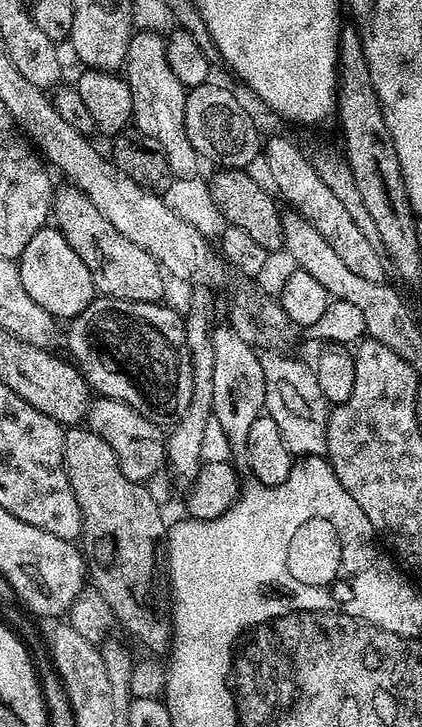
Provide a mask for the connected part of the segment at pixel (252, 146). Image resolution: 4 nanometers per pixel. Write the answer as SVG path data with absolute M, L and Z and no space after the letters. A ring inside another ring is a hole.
M205 82L187 89L184 97L186 138L194 146L197 157L213 160L220 168L247 169L262 152L262 136L250 114L242 110L231 87ZM261 139L261 140L260 140Z

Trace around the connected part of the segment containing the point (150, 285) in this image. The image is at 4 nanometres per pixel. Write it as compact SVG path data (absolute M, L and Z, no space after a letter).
M71 186L63 187L55 189L51 219L66 242L70 242L74 254L78 254L82 262L86 262L97 293L126 302L155 304L163 301L166 272L160 267L160 263L146 254L142 246L134 246L130 238L118 234L118 230L114 230L114 225L106 219L106 214L102 214L102 210L98 210L98 206L94 206L94 202L90 202L86 194L82 194L82 190Z

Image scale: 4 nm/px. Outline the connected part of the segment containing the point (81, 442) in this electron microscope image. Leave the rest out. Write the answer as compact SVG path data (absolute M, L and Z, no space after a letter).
M72 426L65 431L64 469L82 510L82 540L88 543L87 555L97 560L96 569L90 572L91 587L106 598L106 606L110 606L115 623L119 627L121 624L142 647L149 648L152 654L167 653L172 646L172 602L166 571L166 523L160 513L163 512L161 505L156 504L144 484L135 484L122 474L114 450L87 426Z

